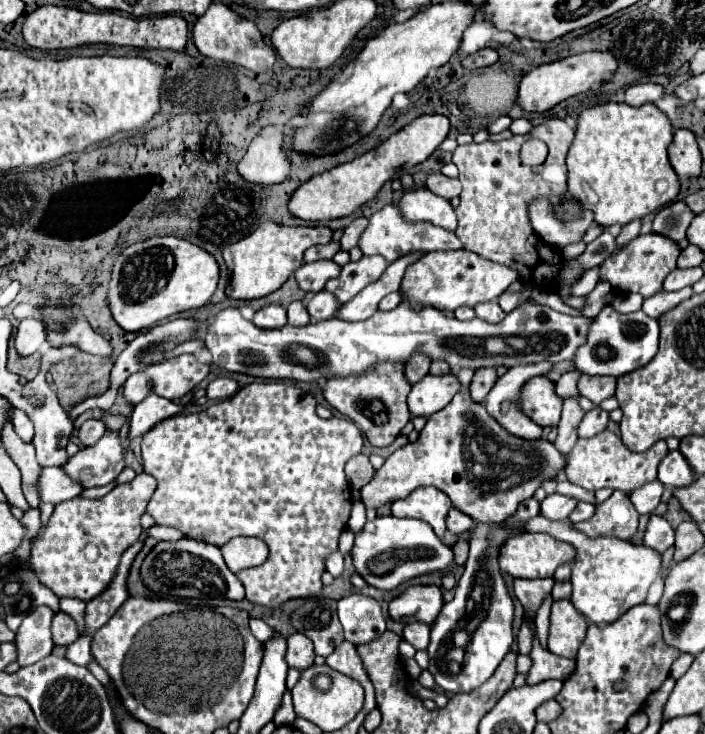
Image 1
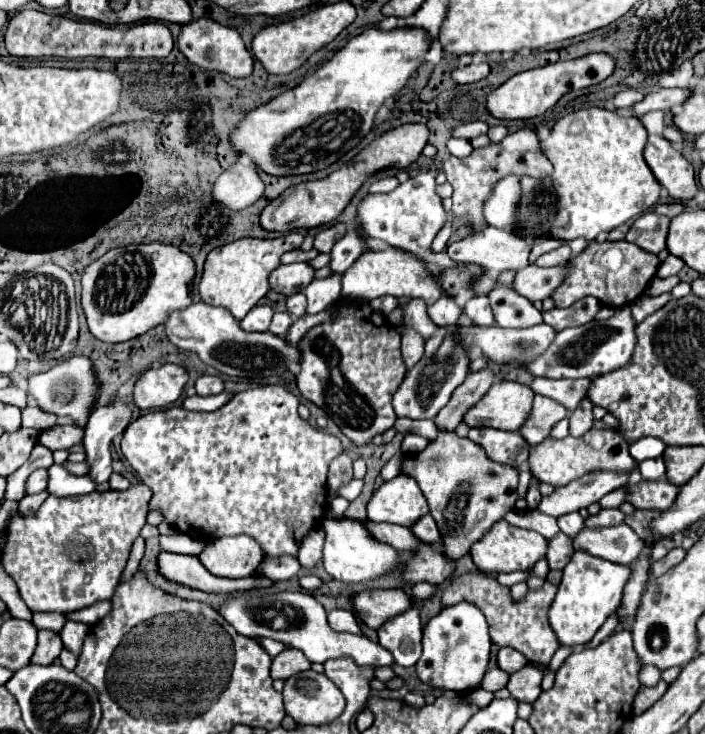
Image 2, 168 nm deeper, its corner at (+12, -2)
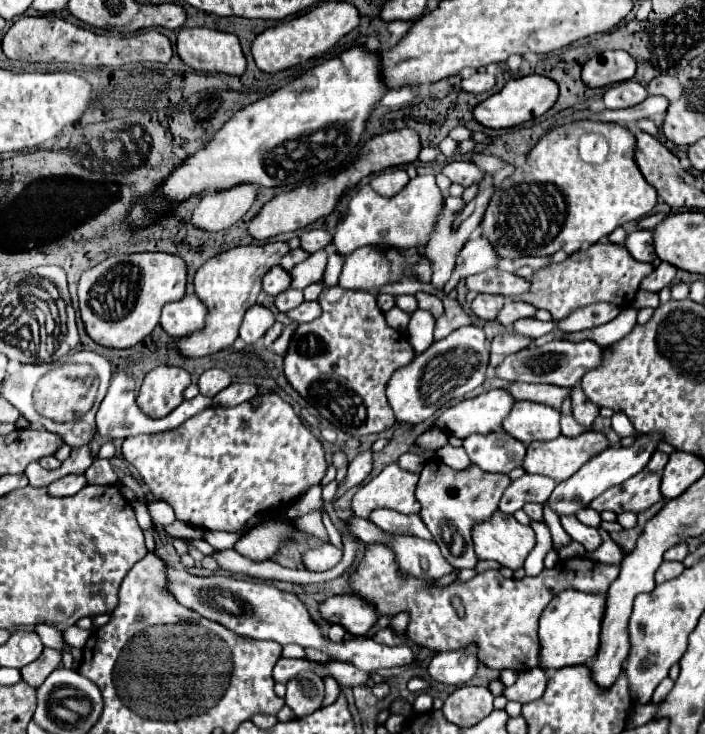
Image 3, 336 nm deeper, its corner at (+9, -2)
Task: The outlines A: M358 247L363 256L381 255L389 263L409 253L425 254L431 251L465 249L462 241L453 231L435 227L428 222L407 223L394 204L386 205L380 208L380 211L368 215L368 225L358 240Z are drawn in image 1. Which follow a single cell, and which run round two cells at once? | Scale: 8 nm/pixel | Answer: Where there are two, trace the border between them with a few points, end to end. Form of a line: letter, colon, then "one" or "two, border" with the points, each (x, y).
A: one

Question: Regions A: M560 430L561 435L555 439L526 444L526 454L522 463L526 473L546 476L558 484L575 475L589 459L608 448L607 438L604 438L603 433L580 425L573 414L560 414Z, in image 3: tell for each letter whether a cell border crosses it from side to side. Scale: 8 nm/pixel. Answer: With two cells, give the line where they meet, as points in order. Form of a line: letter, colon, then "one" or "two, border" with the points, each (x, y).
A: two, border (589, 429), (574, 437), (561, 435)

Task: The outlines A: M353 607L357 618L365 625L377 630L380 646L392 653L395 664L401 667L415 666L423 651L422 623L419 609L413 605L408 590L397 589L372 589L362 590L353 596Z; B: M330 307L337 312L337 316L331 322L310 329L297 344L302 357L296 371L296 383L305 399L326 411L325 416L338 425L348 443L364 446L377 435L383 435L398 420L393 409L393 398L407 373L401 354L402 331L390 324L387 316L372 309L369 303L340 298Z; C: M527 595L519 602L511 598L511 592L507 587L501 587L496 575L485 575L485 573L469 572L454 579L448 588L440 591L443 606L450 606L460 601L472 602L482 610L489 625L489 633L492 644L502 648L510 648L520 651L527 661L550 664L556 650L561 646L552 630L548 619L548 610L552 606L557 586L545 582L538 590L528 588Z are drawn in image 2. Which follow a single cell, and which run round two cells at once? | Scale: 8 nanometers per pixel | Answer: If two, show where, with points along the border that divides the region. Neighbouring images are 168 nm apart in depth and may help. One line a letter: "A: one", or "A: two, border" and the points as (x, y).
A: two, border (413, 606), (392, 616), (377, 630)
B: one
C: one

